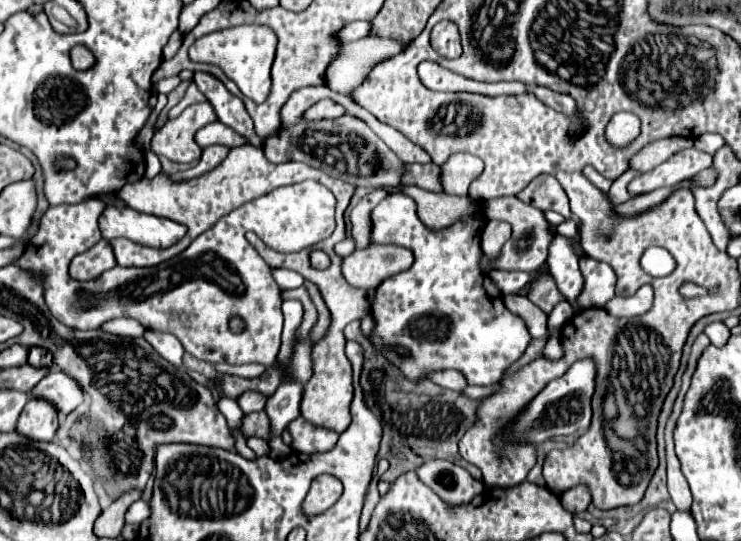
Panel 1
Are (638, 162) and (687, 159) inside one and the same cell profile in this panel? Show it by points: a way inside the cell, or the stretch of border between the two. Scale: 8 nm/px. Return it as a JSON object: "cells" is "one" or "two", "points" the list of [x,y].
{"cells":"two","points":[[639,174],[641,175],[653,170],[679,151],[694,147]]}

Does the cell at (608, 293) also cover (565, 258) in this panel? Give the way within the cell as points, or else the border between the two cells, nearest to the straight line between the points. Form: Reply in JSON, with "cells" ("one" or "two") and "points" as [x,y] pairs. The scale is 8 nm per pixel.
{"cells":"two","points":[[578,258],[583,289],[581,289],[581,293],[579,293],[575,301],[580,310]]}

